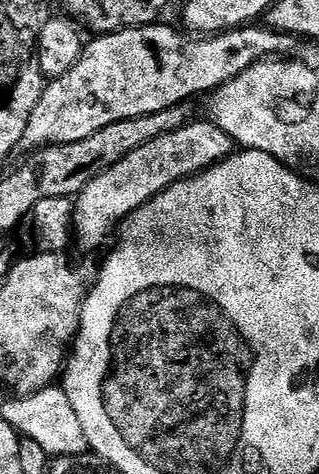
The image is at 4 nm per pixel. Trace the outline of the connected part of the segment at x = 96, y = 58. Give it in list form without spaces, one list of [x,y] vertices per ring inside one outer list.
[[[158,22],[145,24],[142,28],[120,28],[118,32],[98,35],[90,44],[88,41],[81,53],[81,60],[75,62],[67,74],[46,83],[27,122],[27,130],[19,145],[20,151],[32,154],[38,148],[48,148],[51,144],[83,142],[83,138],[91,138],[91,134],[103,130],[103,126],[111,126],[111,122],[155,114],[159,110],[167,110],[167,106],[192,101],[192,96],[201,96],[204,92],[212,94],[227,82],[239,78],[243,70],[255,66],[260,60],[292,57],[299,44],[298,37],[276,32],[268,26],[230,28],[204,38],[181,32],[168,28],[165,22]]]

